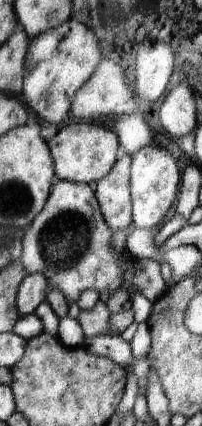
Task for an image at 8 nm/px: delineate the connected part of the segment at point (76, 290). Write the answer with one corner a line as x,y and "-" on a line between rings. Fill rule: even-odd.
60,180
53,187
50,199
42,212
38,214
38,218
24,231
23,250
19,263
25,269
25,275
43,275
47,281
48,290
57,289
69,302
77,303
79,297
87,289
93,289
98,294
104,290
115,292
122,287
123,281
131,283
135,273
131,271
134,261
127,253
119,257
113,253
109,245
111,235
113,235
113,230
103,217
101,206
92,186

